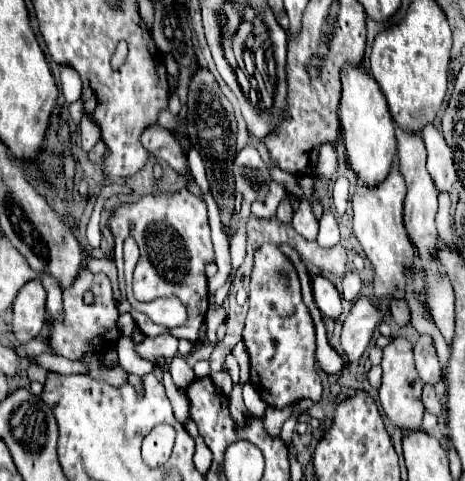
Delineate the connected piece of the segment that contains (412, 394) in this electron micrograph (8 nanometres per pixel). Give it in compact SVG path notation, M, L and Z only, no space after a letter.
M395 337L393 343L383 349L381 367L383 367L383 385L381 385L379 397L381 397L385 415L401 431L419 431L423 421L423 401L421 401L423 381L417 375L417 369L413 363L413 345L405 337Z

